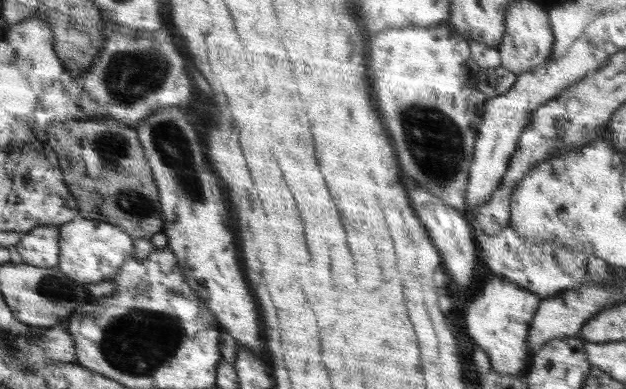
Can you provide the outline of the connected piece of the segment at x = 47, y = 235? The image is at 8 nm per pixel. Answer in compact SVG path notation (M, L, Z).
M59 225L36 227L21 236L16 250L22 262L40 268L57 266L59 261Z

